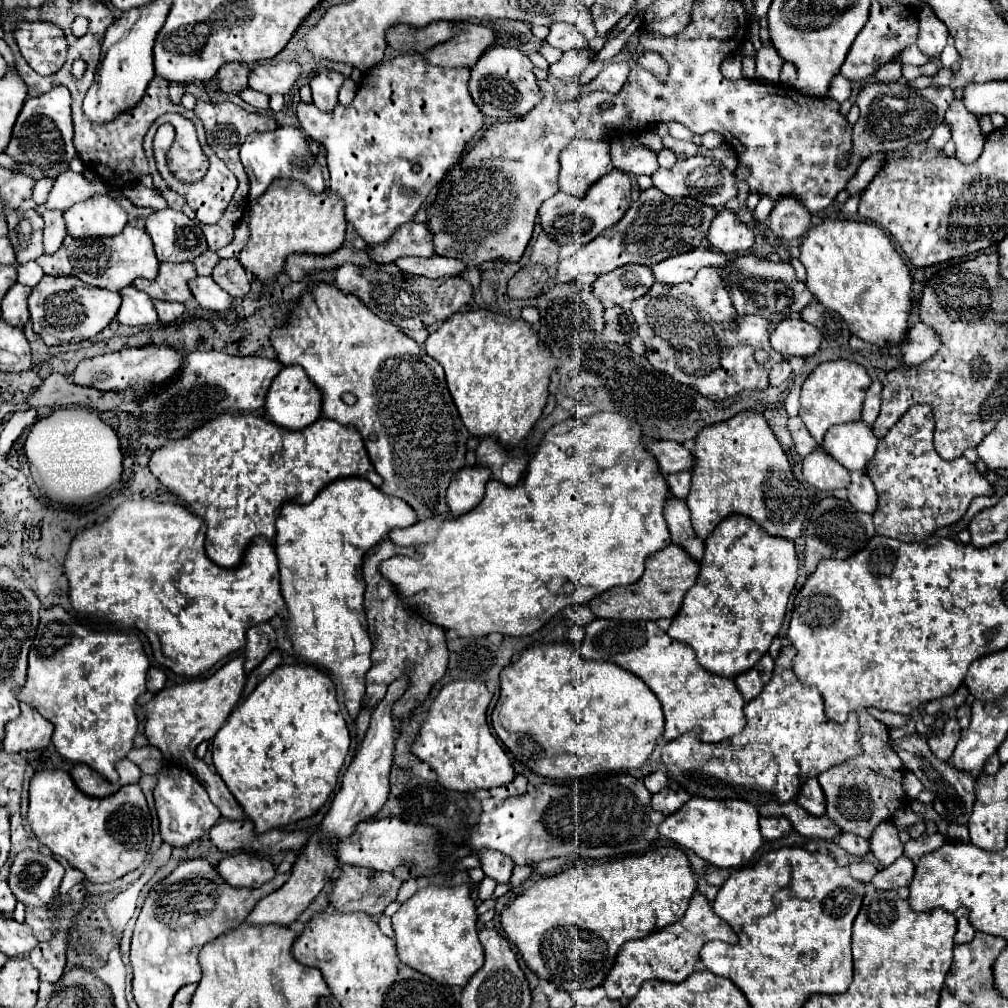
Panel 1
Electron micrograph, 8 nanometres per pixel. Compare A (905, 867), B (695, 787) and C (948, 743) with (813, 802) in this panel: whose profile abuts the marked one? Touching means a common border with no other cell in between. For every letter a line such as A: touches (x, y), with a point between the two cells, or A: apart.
A: apart
B: touches (803, 784)
C: apart

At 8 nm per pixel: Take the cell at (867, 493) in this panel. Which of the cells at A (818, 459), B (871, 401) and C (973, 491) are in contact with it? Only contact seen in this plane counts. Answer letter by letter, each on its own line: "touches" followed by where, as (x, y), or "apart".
A: touches (850, 480)
B: apart
C: touches (875, 489)

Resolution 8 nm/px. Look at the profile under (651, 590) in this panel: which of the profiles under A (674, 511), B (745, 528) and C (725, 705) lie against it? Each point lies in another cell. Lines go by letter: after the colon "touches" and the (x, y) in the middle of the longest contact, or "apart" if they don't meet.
A: touches (686, 553)
B: touches (687, 591)
C: touches (625, 619)

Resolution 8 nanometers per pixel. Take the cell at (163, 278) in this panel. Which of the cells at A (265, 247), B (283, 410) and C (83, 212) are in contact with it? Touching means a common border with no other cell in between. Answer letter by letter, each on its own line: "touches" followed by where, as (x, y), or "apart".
A: apart
B: apart
C: apart

